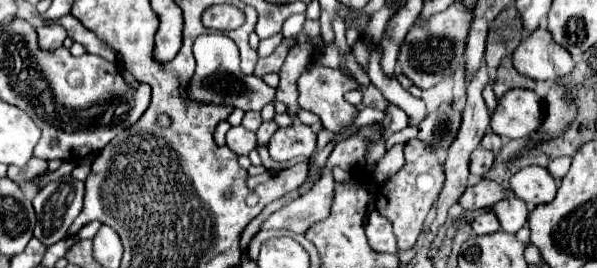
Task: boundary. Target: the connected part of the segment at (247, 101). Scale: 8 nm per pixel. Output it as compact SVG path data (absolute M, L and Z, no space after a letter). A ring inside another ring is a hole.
M205 33L195 39L193 55L197 61L195 73L185 89L187 97L197 103L211 105L231 105L243 111L261 111L267 103L275 101L275 89L255 75L245 75L239 69L239 49L227 35Z

